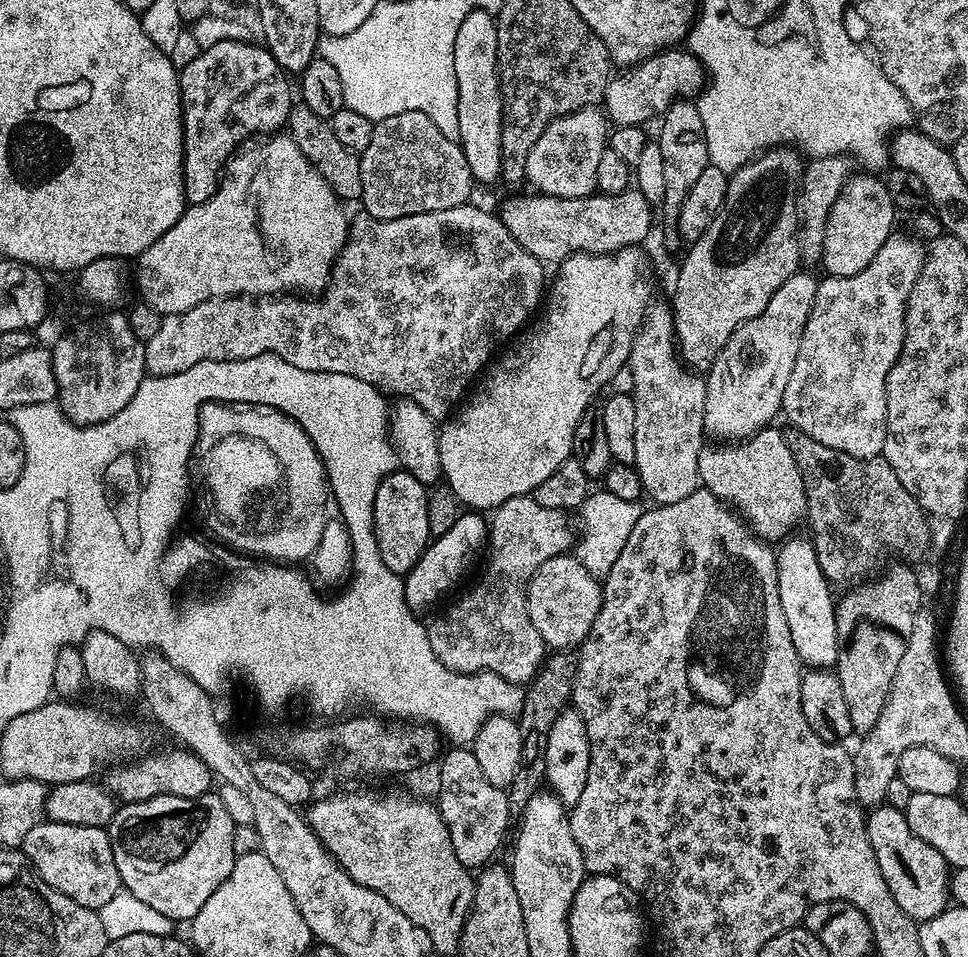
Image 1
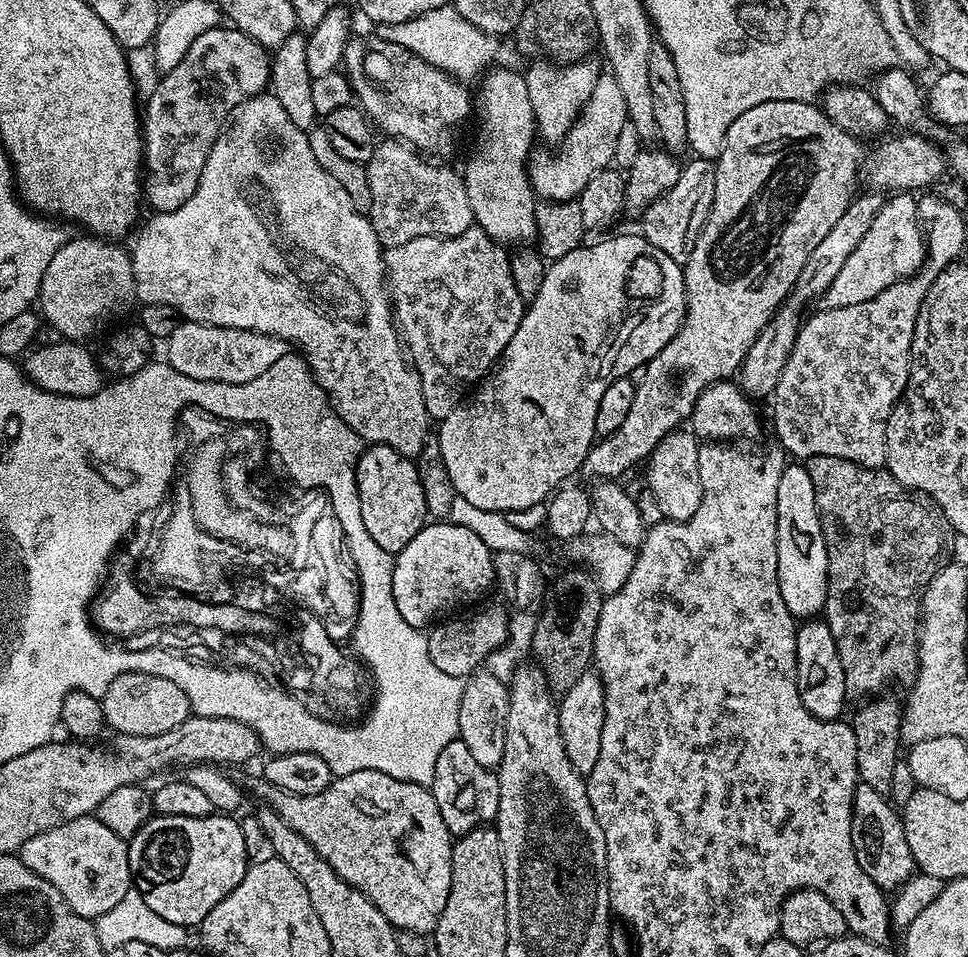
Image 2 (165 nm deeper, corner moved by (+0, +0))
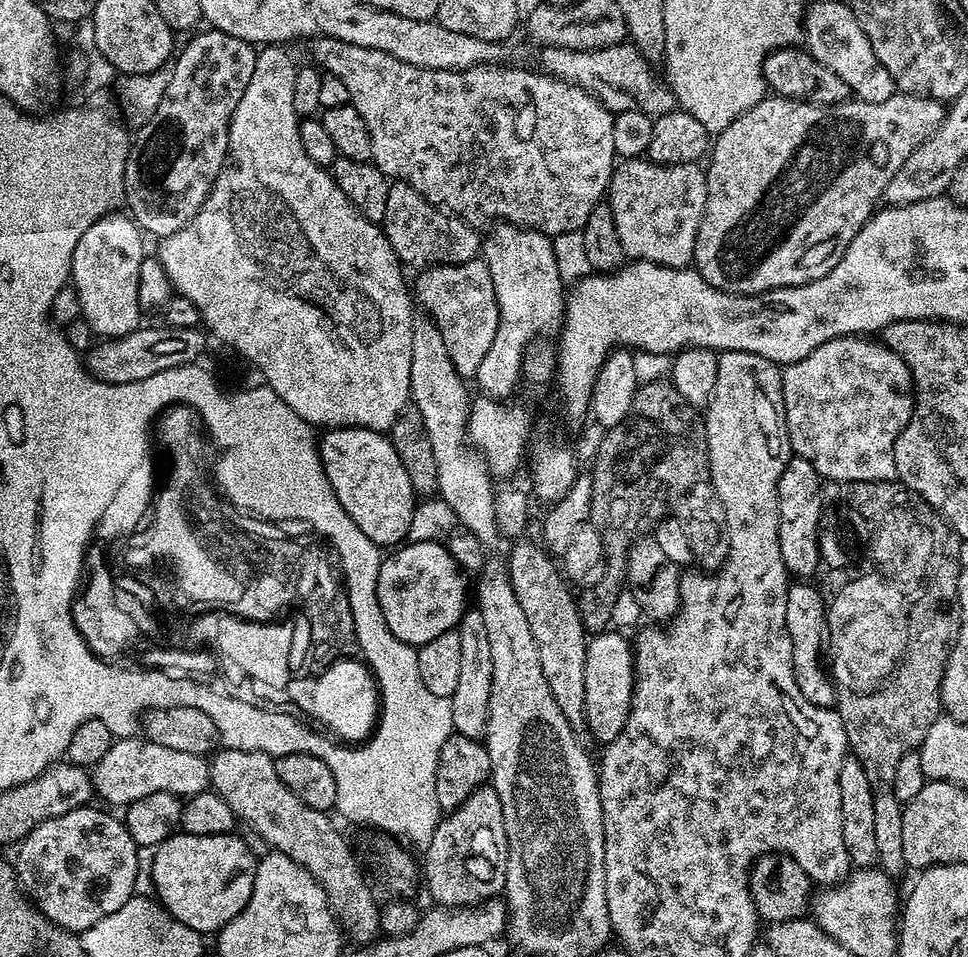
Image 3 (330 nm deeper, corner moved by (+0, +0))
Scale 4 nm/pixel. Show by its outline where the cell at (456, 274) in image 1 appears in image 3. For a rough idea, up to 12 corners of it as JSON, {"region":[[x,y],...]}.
{"region":[[483,259],[419,273],[414,300],[475,377],[500,311]]}

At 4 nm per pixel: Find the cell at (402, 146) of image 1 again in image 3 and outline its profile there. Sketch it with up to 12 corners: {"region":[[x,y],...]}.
{"region":[[393,183],[382,225],[396,259],[415,270],[464,264],[482,236]]}

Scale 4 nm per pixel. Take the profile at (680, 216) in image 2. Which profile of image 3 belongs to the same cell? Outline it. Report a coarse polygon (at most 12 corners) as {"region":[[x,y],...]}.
{"region":[[620,160],[606,203],[625,257],[693,263],[699,163]]}

